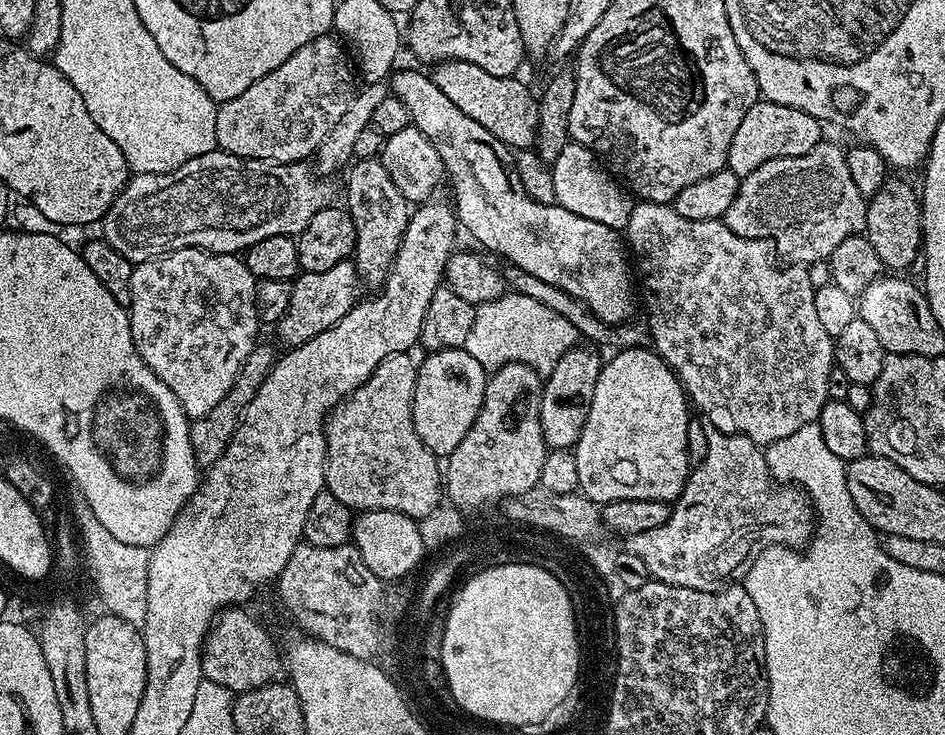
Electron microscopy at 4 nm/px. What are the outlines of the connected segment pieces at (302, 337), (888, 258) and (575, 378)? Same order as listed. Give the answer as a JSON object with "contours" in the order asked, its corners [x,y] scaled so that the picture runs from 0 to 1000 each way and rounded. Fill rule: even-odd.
{"contours":[[[[371,352],[358,356],[358,362],[349,362],[349,367],[317,370],[308,382],[308,388],[307,416],[303,419],[303,427],[294,442],[296,463],[305,473],[313,473],[328,460],[341,454],[341,449],[349,449],[349,444],[361,435],[383,403],[383,382]]],[[[942,239],[938,248],[933,250],[933,257],[929,259],[929,264],[920,271],[917,283],[917,307],[914,320],[917,322],[925,340],[928,341],[932,361],[944,370],[958,369],[957,365],[965,361],[968,354],[972,352],[977,333],[977,310],[975,307],[975,286],[974,286],[972,263],[957,245]]],[[[611,471],[595,482],[586,498],[586,503],[579,507],[576,517],[576,535],[574,536],[574,590],[581,611],[599,610],[608,611],[612,596],[616,596],[616,580],[620,580],[620,569],[624,563],[624,547],[629,547],[629,520],[633,520],[633,509],[637,499],[637,484],[630,479],[626,471]]]]}

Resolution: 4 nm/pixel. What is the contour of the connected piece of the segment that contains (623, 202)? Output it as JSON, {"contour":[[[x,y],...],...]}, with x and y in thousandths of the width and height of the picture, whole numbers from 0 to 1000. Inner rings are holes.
{"contour":[[[602,193],[595,210],[590,210],[590,215],[583,219],[582,227],[589,278],[603,286],[603,291],[625,297],[628,302],[637,302],[637,307],[653,313],[663,312],[669,290],[666,263],[653,249],[649,235],[636,222],[630,207],[615,196]]]}

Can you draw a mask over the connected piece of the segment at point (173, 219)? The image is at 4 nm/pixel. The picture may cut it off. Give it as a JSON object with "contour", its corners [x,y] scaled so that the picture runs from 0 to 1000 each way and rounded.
{"contour":[[[230,204],[214,210],[210,215],[201,215],[201,220],[197,220],[179,234],[145,234],[137,238],[135,249],[121,269],[116,286],[112,286],[108,301],[108,309],[110,309],[108,324],[113,332],[121,335],[121,340],[125,340],[125,346],[129,346],[129,351],[139,354],[141,361],[148,359],[152,354],[161,354],[164,348],[175,348],[177,343],[187,343],[194,337],[212,337],[216,343],[254,346],[263,337],[268,337],[273,329],[277,329],[277,324],[290,324],[291,321],[308,321],[312,324],[326,306],[328,297],[332,297],[332,291],[337,291],[337,286],[346,283],[352,276],[351,256],[343,246],[346,244],[340,242],[330,229],[329,231],[326,230],[326,226],[322,220],[293,223],[278,218],[260,218],[256,212],[249,212],[242,207]]]}

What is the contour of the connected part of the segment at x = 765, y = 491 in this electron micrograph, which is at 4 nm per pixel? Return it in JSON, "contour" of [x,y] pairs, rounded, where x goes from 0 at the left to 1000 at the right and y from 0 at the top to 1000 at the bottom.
{"contour":[[[749,580],[747,623],[743,623],[743,629],[729,641],[728,653],[720,668],[720,676],[710,687],[705,710],[701,710],[701,716],[692,716],[692,721],[663,731],[662,748],[667,754],[675,754],[675,759],[684,765],[684,776],[689,788],[727,800],[734,792],[743,792],[743,804],[751,805],[751,776],[756,773],[758,778],[758,773],[770,770],[770,759],[779,756],[781,751],[794,751],[798,740],[789,737],[789,729],[798,721],[798,716],[806,716],[808,710],[825,713],[840,707],[861,707],[859,680],[855,671],[840,659],[826,659],[817,652],[805,605],[788,593]]]}

